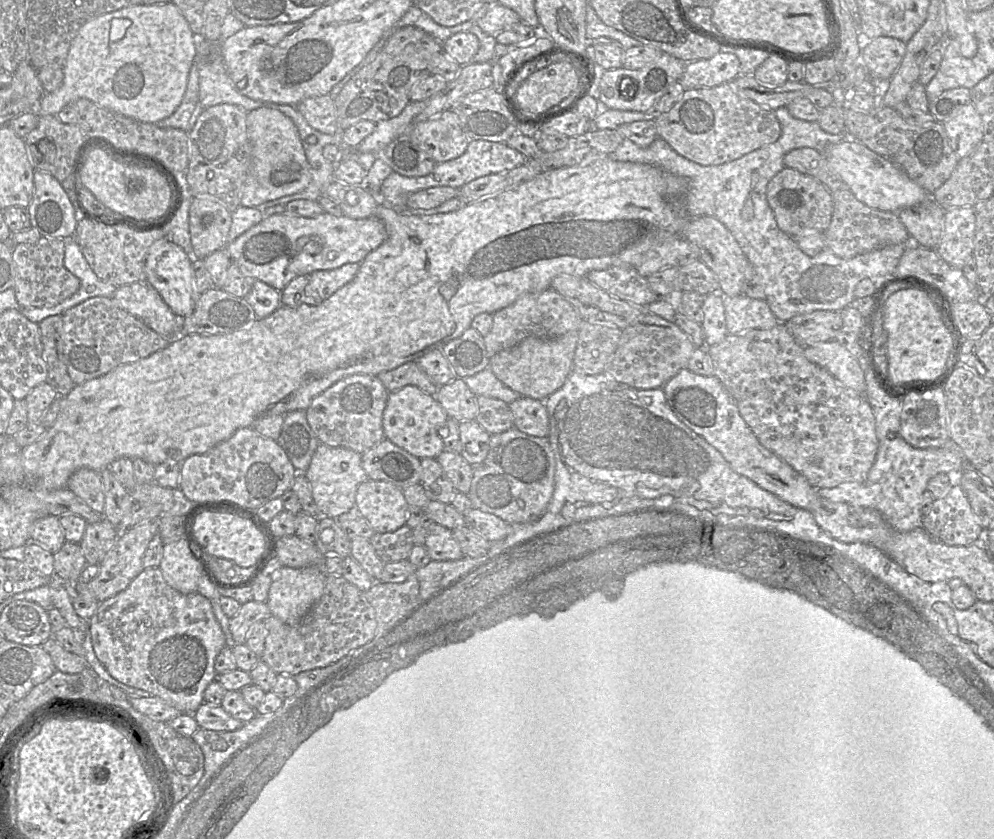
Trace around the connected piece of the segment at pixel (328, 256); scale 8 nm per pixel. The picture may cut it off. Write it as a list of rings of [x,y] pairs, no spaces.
[[[325,211],[317,217],[303,217],[284,212],[265,217],[235,240],[228,242],[225,248],[231,262],[236,263],[245,275],[282,291],[293,279],[307,276],[314,271],[337,269],[349,263],[360,264],[369,253],[380,247],[387,237],[384,223],[375,217],[354,219]]]

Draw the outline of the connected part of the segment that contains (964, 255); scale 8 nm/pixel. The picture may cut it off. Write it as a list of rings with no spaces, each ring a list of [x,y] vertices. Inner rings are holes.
[[[973,207],[945,210],[943,236],[935,250],[947,263],[962,270],[973,256],[975,229],[976,211]]]

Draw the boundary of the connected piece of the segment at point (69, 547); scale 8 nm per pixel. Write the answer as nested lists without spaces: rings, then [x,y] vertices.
[[[66,541],[54,554],[54,574],[68,584],[77,582],[87,565],[79,544]]]

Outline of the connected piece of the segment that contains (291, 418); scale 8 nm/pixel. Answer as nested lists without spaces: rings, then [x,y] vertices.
[[[304,410],[283,414],[281,432],[276,442],[282,447],[298,473],[304,473],[320,445],[310,428]]]

